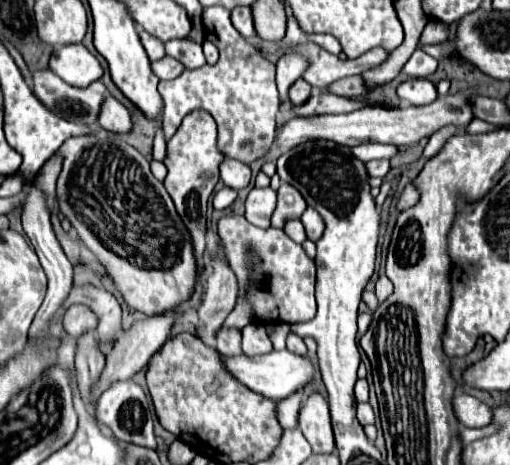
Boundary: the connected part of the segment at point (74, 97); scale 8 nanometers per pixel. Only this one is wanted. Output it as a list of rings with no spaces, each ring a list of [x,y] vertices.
[[[50,69],[34,73],[34,95],[46,103],[54,115],[70,119],[72,123],[86,123],[98,127],[98,111],[106,101],[108,89],[102,81],[92,83],[86,89],[64,83]]]

